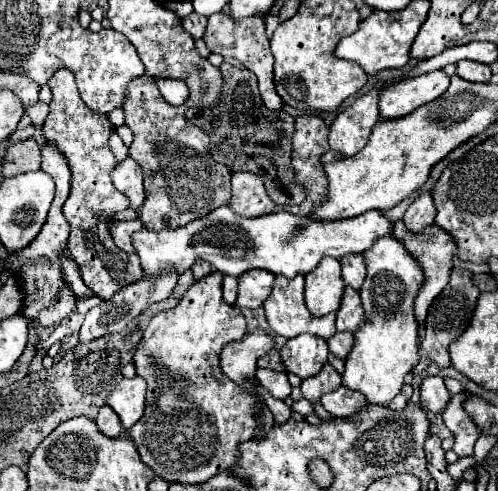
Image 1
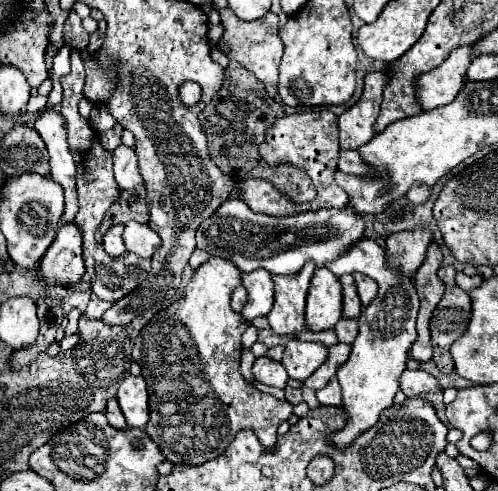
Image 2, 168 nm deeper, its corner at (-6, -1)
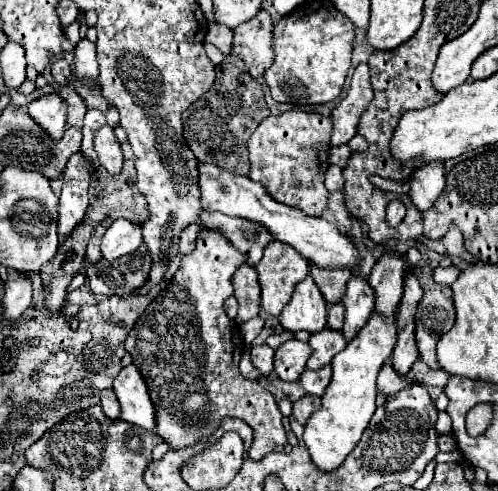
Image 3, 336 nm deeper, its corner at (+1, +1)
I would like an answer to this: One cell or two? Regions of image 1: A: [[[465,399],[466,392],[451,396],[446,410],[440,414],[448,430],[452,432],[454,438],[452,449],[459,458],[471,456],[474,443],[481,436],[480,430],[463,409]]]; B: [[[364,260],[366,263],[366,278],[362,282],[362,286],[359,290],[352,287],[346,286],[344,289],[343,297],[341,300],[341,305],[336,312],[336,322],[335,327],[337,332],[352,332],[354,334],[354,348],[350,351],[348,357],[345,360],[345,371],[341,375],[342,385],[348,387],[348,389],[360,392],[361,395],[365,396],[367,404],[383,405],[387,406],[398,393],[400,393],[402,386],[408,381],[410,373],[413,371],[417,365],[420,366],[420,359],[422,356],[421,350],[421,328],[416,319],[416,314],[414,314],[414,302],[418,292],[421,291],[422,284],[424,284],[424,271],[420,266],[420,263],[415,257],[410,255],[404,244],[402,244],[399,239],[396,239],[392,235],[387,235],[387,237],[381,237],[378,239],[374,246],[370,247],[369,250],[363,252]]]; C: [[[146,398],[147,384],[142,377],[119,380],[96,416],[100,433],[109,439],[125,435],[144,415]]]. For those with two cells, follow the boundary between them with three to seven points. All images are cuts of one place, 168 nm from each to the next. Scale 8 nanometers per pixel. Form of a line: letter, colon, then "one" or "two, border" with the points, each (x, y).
A: one
B: two, border (359, 290), (358, 294), (364, 312), (364, 321), (358, 330), (352, 333)
C: two, border (106, 404), (119, 418), (124, 431)

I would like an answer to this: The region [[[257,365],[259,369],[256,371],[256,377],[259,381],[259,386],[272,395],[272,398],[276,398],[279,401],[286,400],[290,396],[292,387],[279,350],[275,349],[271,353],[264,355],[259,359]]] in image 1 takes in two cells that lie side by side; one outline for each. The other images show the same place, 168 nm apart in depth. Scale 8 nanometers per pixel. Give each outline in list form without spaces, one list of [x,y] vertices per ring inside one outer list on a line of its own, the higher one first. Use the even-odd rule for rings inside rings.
[[[275,349],[271,351],[271,353],[268,353],[264,355],[264,357],[260,358],[257,365],[259,368],[272,369],[272,371],[287,373],[287,369],[284,363],[282,363],[278,349]]]
[[[259,368],[256,371],[256,377],[259,381],[259,386],[263,387],[268,394],[272,395],[272,398],[284,401],[290,396],[292,387],[289,383],[287,373]]]

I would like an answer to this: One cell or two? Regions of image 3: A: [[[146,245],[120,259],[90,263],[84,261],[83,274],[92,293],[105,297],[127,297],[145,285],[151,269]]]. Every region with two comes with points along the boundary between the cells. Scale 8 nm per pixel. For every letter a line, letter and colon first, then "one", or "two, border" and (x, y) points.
A: one

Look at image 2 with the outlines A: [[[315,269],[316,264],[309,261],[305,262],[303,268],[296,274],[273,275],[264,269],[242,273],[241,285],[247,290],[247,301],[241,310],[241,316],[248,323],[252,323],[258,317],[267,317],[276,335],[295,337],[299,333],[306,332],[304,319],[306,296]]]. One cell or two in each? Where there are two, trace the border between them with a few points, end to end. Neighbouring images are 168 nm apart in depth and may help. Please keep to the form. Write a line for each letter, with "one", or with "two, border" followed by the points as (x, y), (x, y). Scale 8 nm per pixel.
A: two, border (273, 275), (271, 277), (273, 283), (273, 303), (267, 312), (267, 316)

